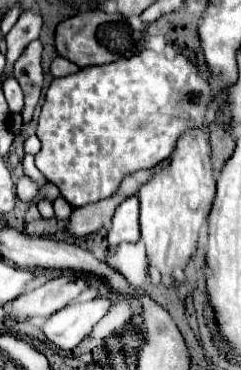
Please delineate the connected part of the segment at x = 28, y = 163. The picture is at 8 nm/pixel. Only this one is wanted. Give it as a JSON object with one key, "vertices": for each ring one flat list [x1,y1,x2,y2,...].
{"vertices":[[25,155,25,159,23,159,23,171,25,171,25,175,29,175,31,179,35,179,39,185,47,183,47,179,45,179,45,177,41,175,41,171,35,167,33,155]]}

